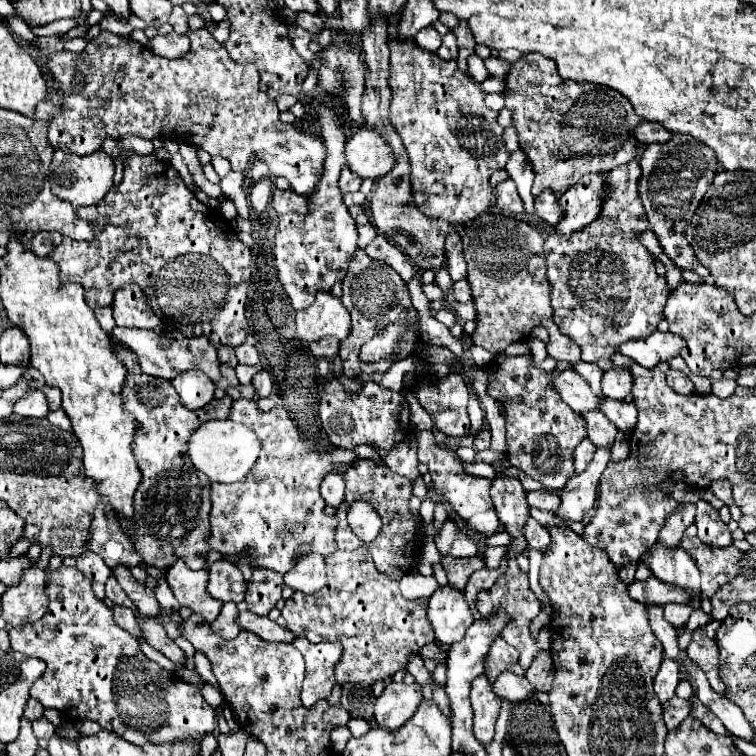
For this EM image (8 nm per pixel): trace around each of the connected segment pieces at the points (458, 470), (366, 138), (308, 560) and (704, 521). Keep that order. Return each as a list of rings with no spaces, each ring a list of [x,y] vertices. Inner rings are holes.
[[[424,429],[424,431],[418,433],[418,461],[428,465],[436,493],[440,493],[440,495],[444,495],[448,499],[452,509],[468,523],[468,527],[472,531],[488,535],[488,537],[496,533],[496,529],[498,529],[498,515],[496,515],[492,499],[490,499],[490,483],[492,483],[490,479],[466,475],[462,465],[460,465],[460,461],[458,461],[458,455],[454,451],[442,449],[434,441],[434,435],[432,435],[430,429]]]
[[[362,127],[346,141],[346,161],[350,169],[368,179],[380,179],[394,167],[394,153],[386,139],[374,129]]]
[[[312,553],[308,557],[302,557],[286,575],[284,575],[286,587],[292,591],[302,591],[306,595],[312,595],[320,591],[326,585],[326,569],[324,569],[324,557],[318,553]]]
[[[698,501],[696,503],[698,511],[696,511],[696,527],[698,527],[698,537],[702,543],[712,545],[712,547],[726,547],[732,543],[730,537],[730,529],[726,527],[726,523],[720,519],[718,511],[706,503],[706,501]]]

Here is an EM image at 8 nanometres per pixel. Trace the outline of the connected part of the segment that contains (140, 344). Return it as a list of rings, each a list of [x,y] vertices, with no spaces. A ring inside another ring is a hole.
[[[166,323],[158,325],[156,329],[124,329],[114,327],[110,333],[112,339],[116,339],[122,347],[130,349],[138,355],[138,363],[146,375],[160,377],[172,381],[178,373],[184,373],[188,369],[200,369],[204,375],[208,375],[212,381],[218,381],[218,355],[216,347],[206,337],[184,337],[178,329],[168,327]]]

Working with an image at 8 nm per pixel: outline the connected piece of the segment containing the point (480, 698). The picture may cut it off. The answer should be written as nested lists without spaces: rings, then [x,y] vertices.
[[[484,673],[478,679],[474,679],[470,689],[470,701],[474,709],[474,735],[482,745],[488,745],[494,739],[500,697],[492,691],[492,683]]]

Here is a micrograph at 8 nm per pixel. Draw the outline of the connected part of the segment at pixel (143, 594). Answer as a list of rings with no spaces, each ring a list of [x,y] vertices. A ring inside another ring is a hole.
[[[116,565],[116,567],[112,569],[112,573],[114,573],[114,577],[118,579],[118,583],[120,583],[120,587],[124,589],[124,593],[134,601],[138,615],[152,617],[152,619],[158,619],[158,617],[160,617],[160,605],[158,605],[152,589],[148,589],[148,587],[142,585],[142,583],[138,583],[138,581],[132,577],[130,569],[124,567],[124,565]]]

